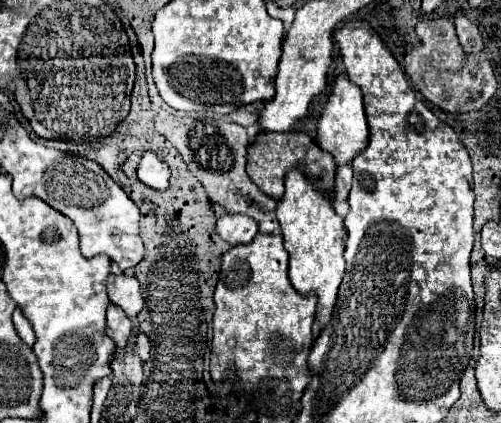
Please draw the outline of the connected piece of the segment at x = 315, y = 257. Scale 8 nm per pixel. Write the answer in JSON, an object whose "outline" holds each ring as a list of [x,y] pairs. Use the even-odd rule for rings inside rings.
{"outline":[[[288,171],[288,175],[284,177],[284,187],[286,191],[276,207],[276,217],[286,239],[284,247],[290,253],[290,281],[298,293],[318,295],[316,319],[324,327],[330,321],[338,287],[344,275],[344,219],[336,215],[330,199],[322,191],[318,191],[302,171]]]}

